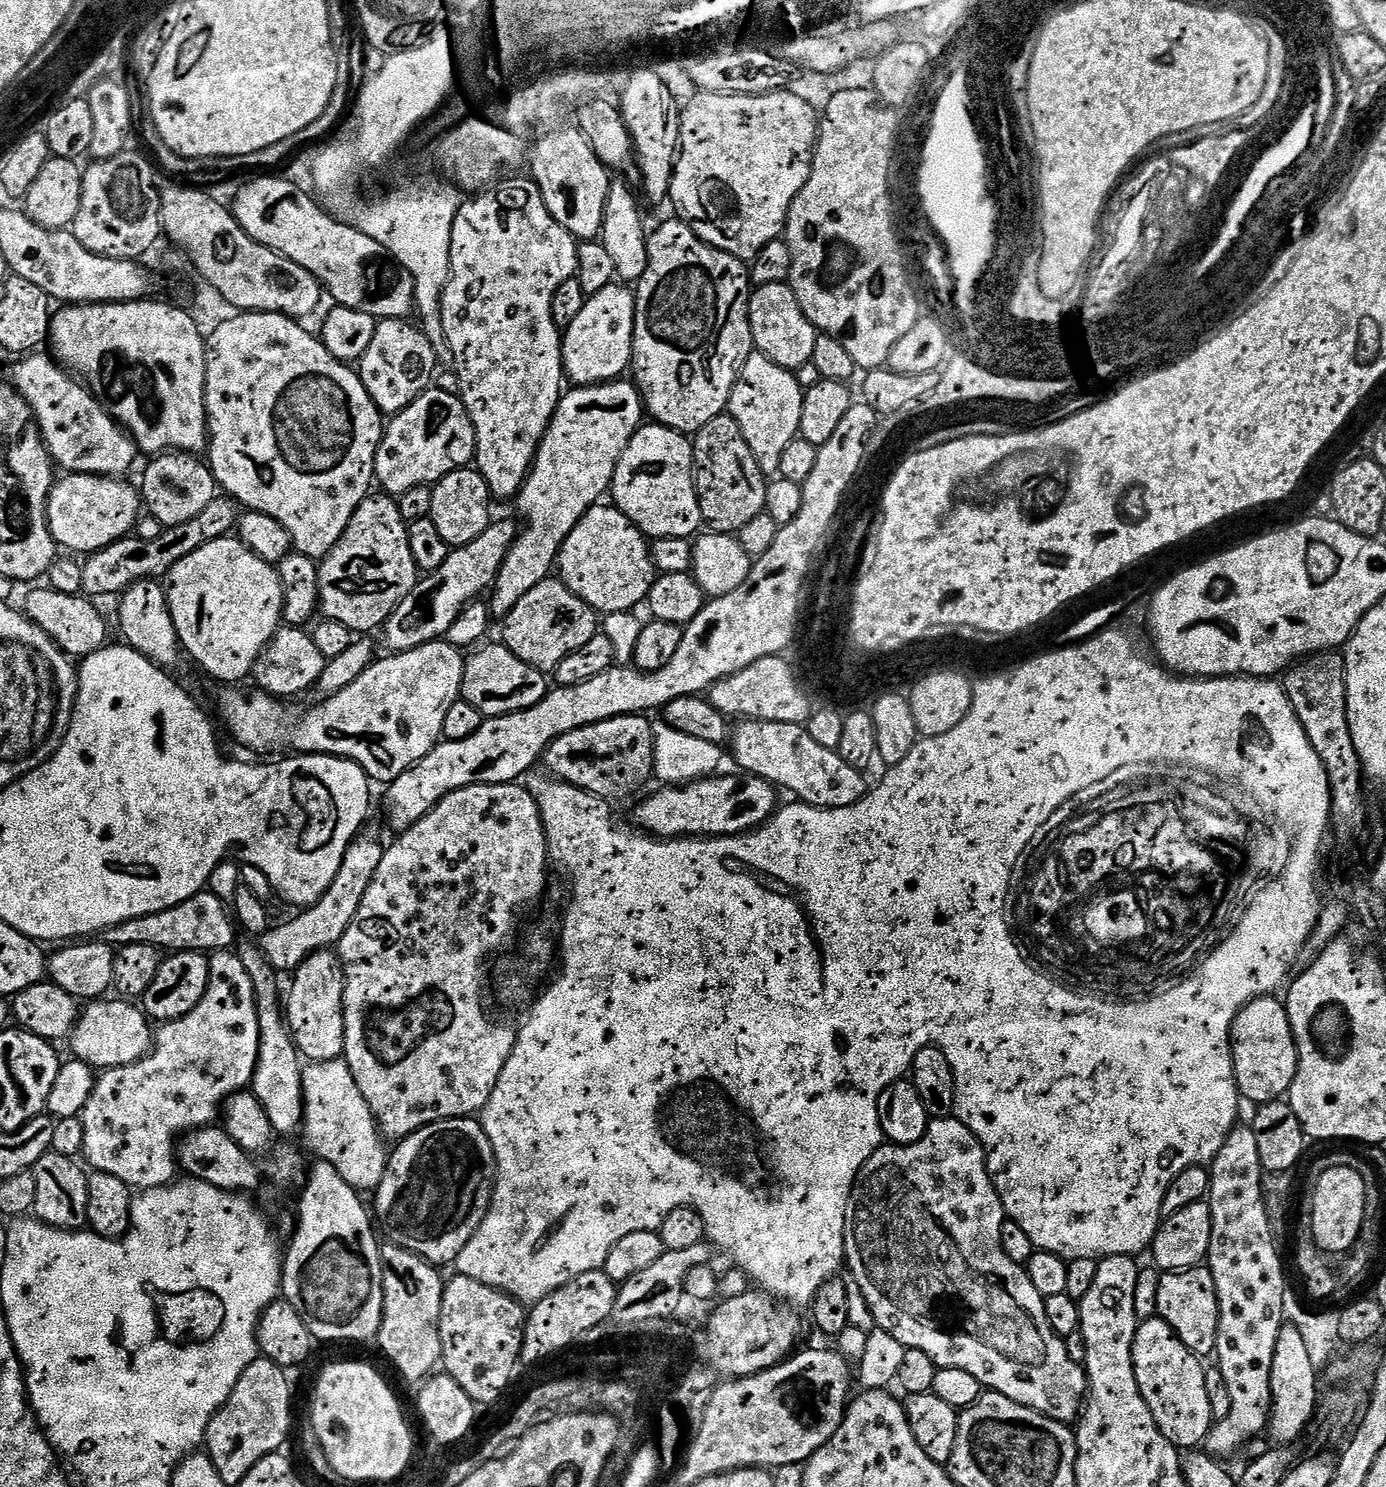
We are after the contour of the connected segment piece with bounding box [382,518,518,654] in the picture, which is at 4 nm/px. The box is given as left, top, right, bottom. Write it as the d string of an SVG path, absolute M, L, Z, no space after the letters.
M493 519L488 528L482 530L478 538L474 538L474 542L466 542L466 546L451 549L446 562L442 562L438 570L421 575L417 579L414 590L410 590L410 594L402 598L400 605L382 625L384 644L389 653L409 652L418 646L429 644L431 640L447 637L450 626L454 626L464 607L479 601L483 597L480 595L483 592L485 595L495 584L506 554L518 535L517 521L512 520Z

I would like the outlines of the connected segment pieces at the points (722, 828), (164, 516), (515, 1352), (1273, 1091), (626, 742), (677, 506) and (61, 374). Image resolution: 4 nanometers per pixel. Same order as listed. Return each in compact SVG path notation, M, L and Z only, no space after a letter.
M716 774L711 778L697 780L683 786L664 786L661 792L653 794L649 800L644 800L636 808L636 820L645 833L656 838L707 838L710 836L743 836L754 828L765 824L769 816L776 811L778 801L777 789L767 784L762 778L747 774L722 776Z
M165 452L157 455L148 464L144 472L144 488L142 487L142 504L147 515L158 518L165 528L182 526L182 522L190 522L218 495L218 485L212 469L199 455L186 452Z
M459 1274L453 1277L445 1283L439 1318L442 1368L475 1405L492 1404L518 1368L526 1312L505 1292Z
M1275 995L1260 996L1247 1004L1232 1023L1232 1061L1236 1071L1236 1087L1245 1101L1253 1100L1256 1106L1287 1097L1298 1066L1296 1040L1292 1037L1288 1010L1283 999L1276 999L1280 998Z
M637 714L610 718L582 726L578 730L570 730L570 734L562 734L562 738L558 738L544 751L542 764L549 768L547 771L555 779L565 780L567 784L599 796L605 802L624 800L627 796L634 795L648 779L653 779L652 724L647 715Z
M655 422L645 423L641 428L633 434L630 442L626 446L626 450L622 450L622 454L618 458L618 466L614 470L614 478L612 479L612 487L610 489L610 500L615 507L626 514L626 518L630 518L630 522L635 524L645 537L661 540L662 538L692 538L701 531L702 521L700 519L700 503L696 497L696 478L694 475L694 465L692 462L692 446L693 441L689 439L683 432L676 432L673 428L667 428Z
M28 354L12 368L10 383L20 397L32 408L35 427L40 429L40 437L48 448L53 465L64 467L68 474L84 472L87 476L123 477L132 468L138 457L135 440L112 419L107 407L73 373L65 370L51 355Z

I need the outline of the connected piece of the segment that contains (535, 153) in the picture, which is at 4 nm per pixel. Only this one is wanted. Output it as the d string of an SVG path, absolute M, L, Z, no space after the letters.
M576 126L548 132L533 148L531 145L530 160L531 156L531 179L536 181L542 202L546 210L550 210L554 222L558 222L558 226L576 237L577 241L597 239L608 197L610 172L596 157L584 133Z

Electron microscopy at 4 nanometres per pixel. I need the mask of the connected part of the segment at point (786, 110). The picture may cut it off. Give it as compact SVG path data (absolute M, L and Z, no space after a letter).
M779 90L764 92L760 95L732 95L722 92L701 91L688 105L683 105L680 114L680 151L676 158L676 167L672 170L672 185L668 191L670 204L676 207L675 215L683 220L706 242L711 248L722 250L731 256L737 256L739 260L750 262L766 246L766 242L774 242L781 239L784 234L784 226L788 223L788 211L798 198L802 186L806 186L806 178L810 178L812 169L812 155L816 149L818 135L818 112L811 108L802 97L791 90Z

